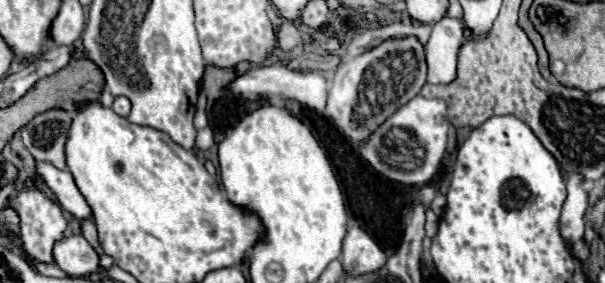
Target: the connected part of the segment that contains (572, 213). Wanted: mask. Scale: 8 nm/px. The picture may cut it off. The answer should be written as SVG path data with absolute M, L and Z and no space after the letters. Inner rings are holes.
M572 174L568 178L568 196L564 200L558 230L566 244L574 244L584 234L584 212L588 208L588 194L580 188L582 176Z

